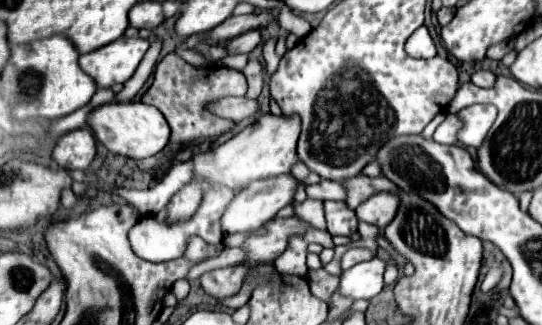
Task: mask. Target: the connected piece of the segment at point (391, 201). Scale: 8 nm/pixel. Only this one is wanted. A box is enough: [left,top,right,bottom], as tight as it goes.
[356,192,398,230]

